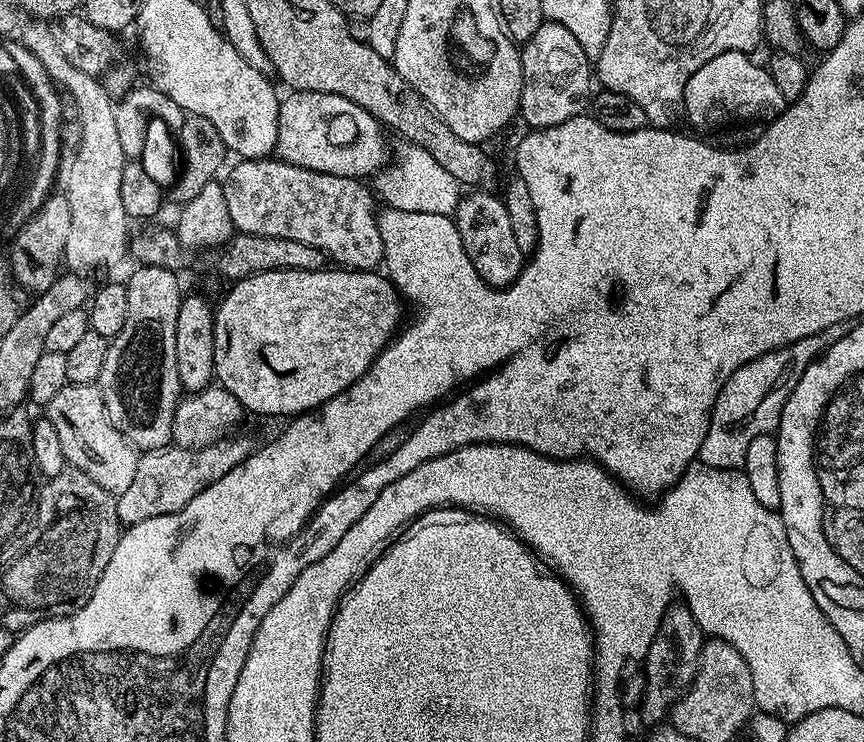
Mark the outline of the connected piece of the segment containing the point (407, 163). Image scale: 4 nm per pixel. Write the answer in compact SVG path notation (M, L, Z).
M407 142L401 143L397 154L395 151L394 160L396 156L396 166L389 165L387 169L377 173L374 183L375 193L383 198L384 204L394 209L409 210L410 213L426 213L426 214L442 214L443 216L452 216L455 213L457 206L460 204L462 198L462 185L458 183L448 170L443 169L442 166L434 160L433 155L414 144Z

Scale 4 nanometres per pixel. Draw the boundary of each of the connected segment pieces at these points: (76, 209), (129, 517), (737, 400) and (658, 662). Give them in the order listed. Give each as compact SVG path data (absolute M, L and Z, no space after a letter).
M28 22L22 28L18 32L20 43L27 46L42 66L46 66L46 74L50 74L52 81L72 95L69 96L71 103L76 105L76 112L80 115L82 142L71 157L72 173L68 176L66 189L70 206L70 238L66 238L62 264L72 273L89 274L95 268L108 268L118 263L130 248L130 219L123 209L121 193L126 157L117 133L116 104L97 77L78 70L78 66L58 50L58 42L54 42L54 34L47 23Z
M232 434L208 448L178 448L169 446L145 452L140 456L138 470L134 472L134 482L129 489L116 497L116 509L121 525L127 526L146 522L146 518L158 518L162 514L174 514L190 502L206 486L210 486L222 474L230 474L254 451L251 444L241 434Z
M835 324L822 330L817 336L807 336L784 348L762 354L754 358L754 362L734 370L712 407L706 442L702 442L700 447L699 463L715 468L739 469L744 463L750 442L754 442L754 438L759 436L775 433L776 427L780 425L782 410L794 386L798 386L806 366L810 366L821 354L827 352L828 347L838 342L845 331L845 325Z
M683 602L673 603L664 612L658 634L654 634L654 642L650 642L650 650L642 658L644 664L644 697L640 700L640 716L648 726L656 726L660 720L671 713L672 707L684 697L691 688L698 674L700 655L704 649L706 637L694 622L688 605Z

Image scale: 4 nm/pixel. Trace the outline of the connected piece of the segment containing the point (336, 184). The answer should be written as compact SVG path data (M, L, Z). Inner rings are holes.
M275 158L241 159L236 163L222 183L231 222L237 231L303 242L314 246L335 265L351 271L373 271L383 263L378 210L374 208L376 198L363 181L306 170Z

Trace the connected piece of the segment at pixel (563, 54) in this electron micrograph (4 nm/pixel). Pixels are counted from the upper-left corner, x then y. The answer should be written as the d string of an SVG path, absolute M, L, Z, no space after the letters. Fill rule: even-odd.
M551 22L540 24L536 33L523 43L520 61L524 81L518 116L529 124L529 129L553 128L589 111L594 96L594 64L566 26Z

